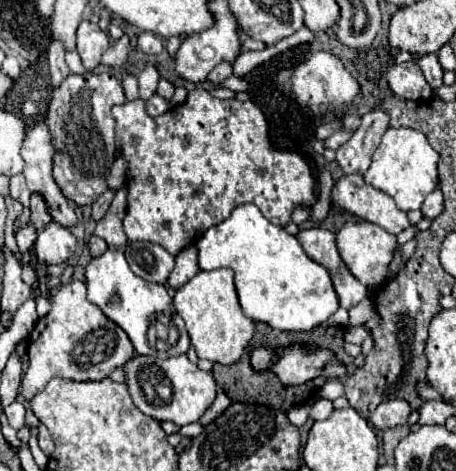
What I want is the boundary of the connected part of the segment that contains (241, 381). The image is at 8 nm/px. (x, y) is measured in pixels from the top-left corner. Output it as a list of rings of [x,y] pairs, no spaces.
[[[251,346],[245,350],[245,354],[241,356],[241,360],[233,366],[221,366],[221,364],[215,364],[213,366],[213,378],[217,382],[217,386],[233,400],[233,402],[251,402],[251,404],[263,404],[263,406],[271,406],[271,408],[283,408],[283,410],[289,410],[291,406],[303,402],[311,391],[318,390],[326,382],[327,378],[318,377],[305,383],[305,386],[283,386],[279,382],[279,378],[273,374],[273,372],[255,372],[253,366],[249,364],[249,356],[251,356]]]

